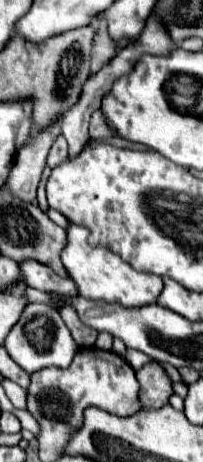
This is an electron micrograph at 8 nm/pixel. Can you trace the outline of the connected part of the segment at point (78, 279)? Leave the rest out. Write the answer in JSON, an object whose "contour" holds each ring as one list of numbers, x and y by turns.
{"contour":[[70,223,66,233,68,233,68,245,62,251,62,263,68,269,68,275,76,283,76,289,82,297,106,303,120,303,124,307,144,307,158,303,158,297,164,289,162,277,142,275,140,271,134,271,128,263,122,263,122,259,118,259,118,255,114,255,110,249,90,245,86,227]]}

